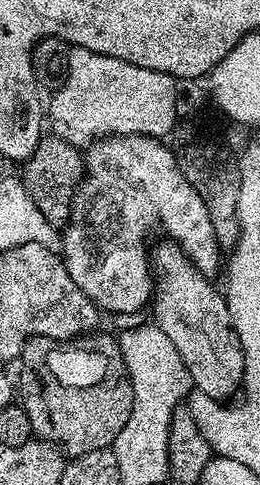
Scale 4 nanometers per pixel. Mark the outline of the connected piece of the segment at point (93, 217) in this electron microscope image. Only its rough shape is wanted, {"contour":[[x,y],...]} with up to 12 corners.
{"contour":[[153,135],[85,148],[61,232],[72,281],[130,315],[159,227],[201,275],[223,252],[208,205]]}

